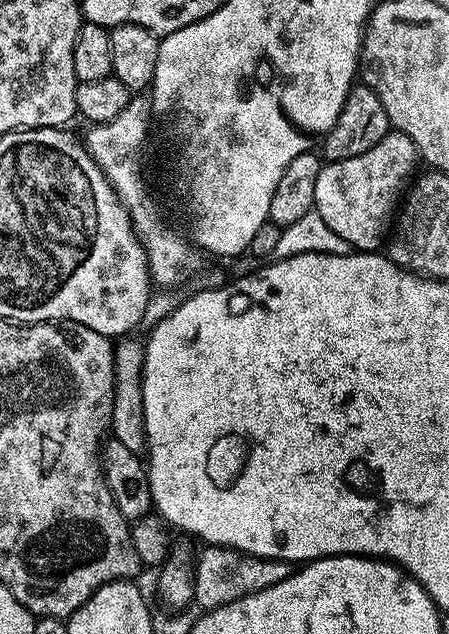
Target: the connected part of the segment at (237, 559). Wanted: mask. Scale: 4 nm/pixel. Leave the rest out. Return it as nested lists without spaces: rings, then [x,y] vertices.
[[[203,546],[198,549],[193,575],[195,578],[194,603],[200,609],[220,608],[229,602],[237,602],[254,592],[265,590],[269,586],[277,586],[277,582],[285,582],[293,571],[292,565],[285,560],[262,560],[232,548],[216,548]]]

